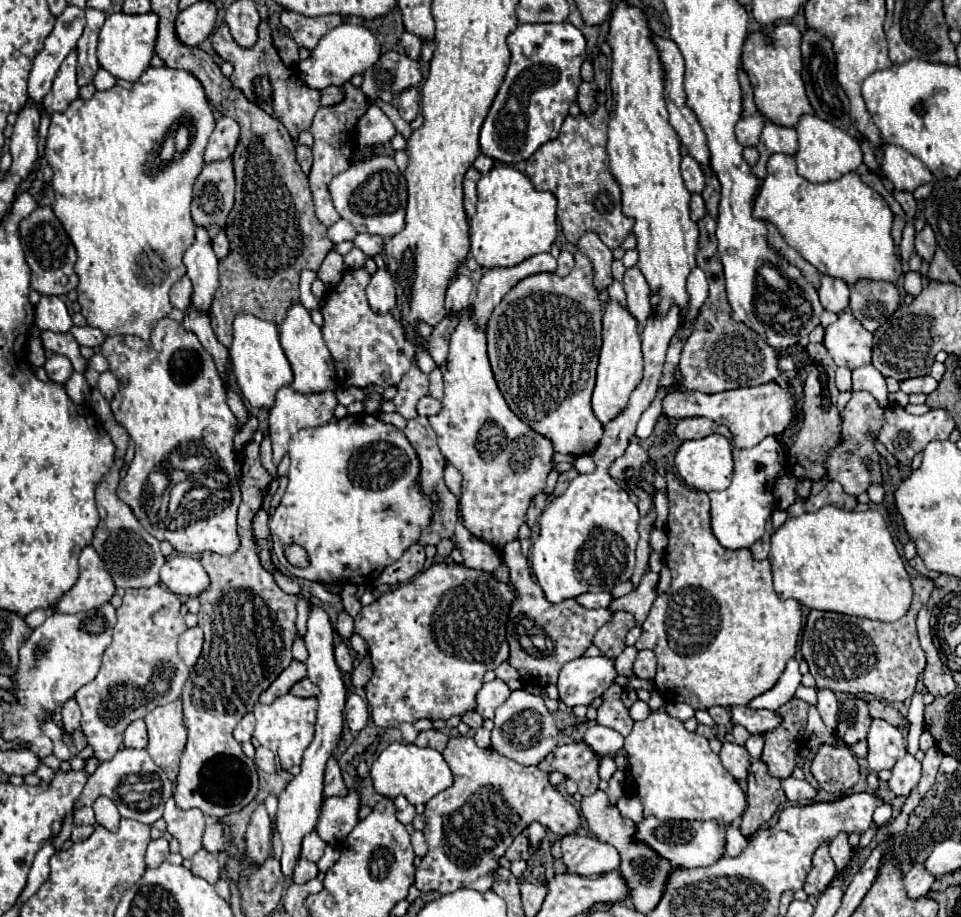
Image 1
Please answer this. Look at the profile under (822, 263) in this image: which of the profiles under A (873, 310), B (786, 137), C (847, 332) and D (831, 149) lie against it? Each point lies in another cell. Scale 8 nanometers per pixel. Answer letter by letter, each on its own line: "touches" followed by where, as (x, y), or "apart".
A: touches (874, 279)
B: touches (769, 157)
C: apart
D: touches (818, 182)

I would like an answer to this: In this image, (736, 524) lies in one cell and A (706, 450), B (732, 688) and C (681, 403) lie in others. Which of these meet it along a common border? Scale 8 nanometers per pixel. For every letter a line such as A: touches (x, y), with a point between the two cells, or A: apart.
A: touches (732, 474)
B: touches (715, 535)
C: touches (757, 443)

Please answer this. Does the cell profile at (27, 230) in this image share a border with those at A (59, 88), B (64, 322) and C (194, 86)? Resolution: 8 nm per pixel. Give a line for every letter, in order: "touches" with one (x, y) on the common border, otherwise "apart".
A: apart
B: touches (53, 294)
C: touches (71, 242)

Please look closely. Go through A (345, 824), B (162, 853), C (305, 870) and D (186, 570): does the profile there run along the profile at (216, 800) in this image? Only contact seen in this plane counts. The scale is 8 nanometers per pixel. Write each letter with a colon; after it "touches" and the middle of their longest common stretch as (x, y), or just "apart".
A: apart
B: apart
C: apart
D: touches (207, 576)

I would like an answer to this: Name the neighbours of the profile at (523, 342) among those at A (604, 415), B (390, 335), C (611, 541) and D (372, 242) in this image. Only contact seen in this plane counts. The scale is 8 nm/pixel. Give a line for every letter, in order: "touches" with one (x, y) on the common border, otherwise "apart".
A: touches (596, 370)
B: apart
C: touches (598, 440)
D: apart

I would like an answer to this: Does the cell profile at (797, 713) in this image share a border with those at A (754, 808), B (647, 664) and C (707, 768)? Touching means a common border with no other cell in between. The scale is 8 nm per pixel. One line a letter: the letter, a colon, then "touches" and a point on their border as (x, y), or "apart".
A: touches (767, 770)
B: apart
C: apart

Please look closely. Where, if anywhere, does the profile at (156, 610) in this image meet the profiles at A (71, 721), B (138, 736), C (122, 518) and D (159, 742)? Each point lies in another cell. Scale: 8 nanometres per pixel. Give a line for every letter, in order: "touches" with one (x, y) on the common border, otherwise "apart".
A: touches (80, 710)
B: touches (127, 726)
C: touches (143, 587)
D: touches (161, 705)

